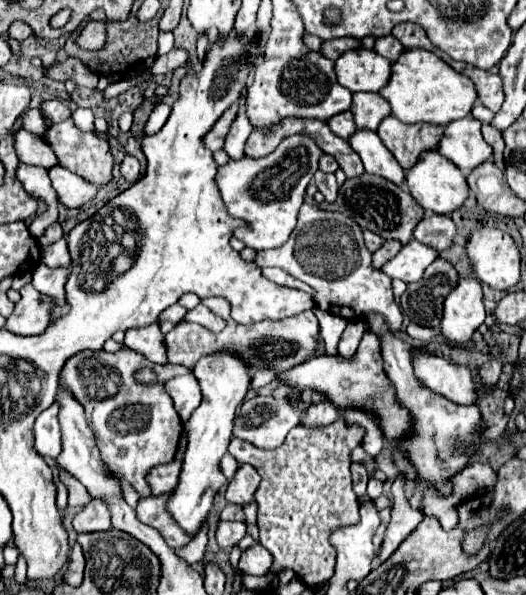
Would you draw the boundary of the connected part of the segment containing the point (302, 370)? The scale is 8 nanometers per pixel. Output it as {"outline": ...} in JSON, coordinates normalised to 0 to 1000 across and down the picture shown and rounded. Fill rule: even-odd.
{"outline":[[[694,558],[671,605],[656,605],[648,598],[618,598],[618,595],[599,598],[576,608],[572,615],[561,615],[557,622],[542,622],[527,629],[527,639],[565,659],[576,655],[610,659],[622,669],[622,676],[633,676],[637,682],[648,686],[679,682],[679,686],[709,689],[698,682],[698,672],[721,659],[721,652],[728,649],[728,632],[732,625],[728,625],[728,602],[724,602],[724,575],[709,558]]]}

